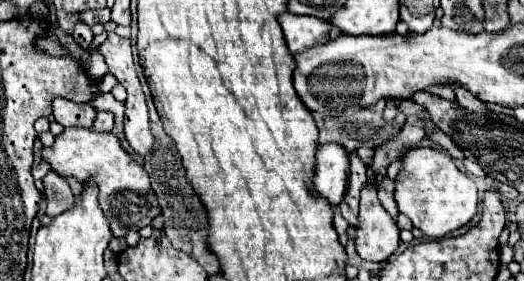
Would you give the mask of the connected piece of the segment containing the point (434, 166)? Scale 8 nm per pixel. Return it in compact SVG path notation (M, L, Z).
M417 147L403 155L403 169L395 179L395 201L399 211L405 213L423 235L441 239L475 217L479 191L475 181L457 169L449 153L431 147Z

